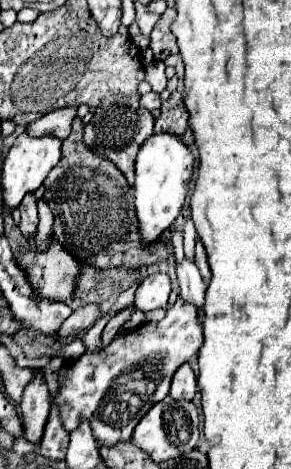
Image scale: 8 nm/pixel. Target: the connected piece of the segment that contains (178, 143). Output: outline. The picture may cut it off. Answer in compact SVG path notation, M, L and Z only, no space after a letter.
M152 134L138 150L136 156L136 182L134 182L134 204L140 222L142 236L152 242L156 240L178 216L188 192L188 180L192 178L194 156L182 138L174 134Z

